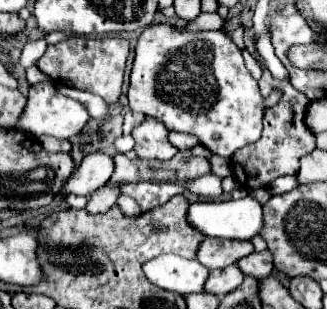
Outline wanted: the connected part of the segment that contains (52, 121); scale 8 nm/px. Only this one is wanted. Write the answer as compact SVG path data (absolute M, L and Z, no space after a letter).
M38 83L28 93L28 105L26 105L26 111L20 117L20 123L18 123L16 129L32 133L34 137L50 135L50 137L56 137L56 139L72 139L74 135L78 135L82 131L82 127L88 121L90 121L90 115L80 101L60 95L56 91L56 87L52 87L52 85Z

